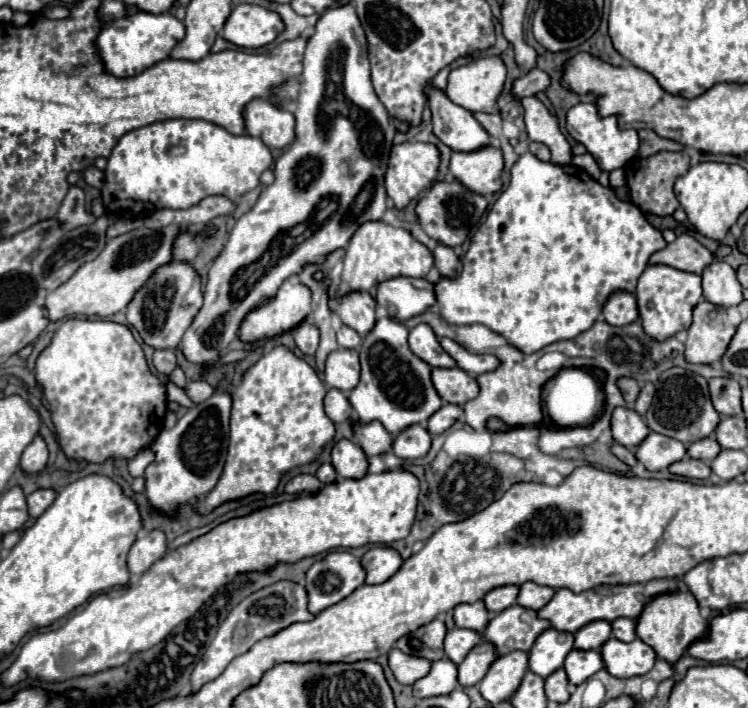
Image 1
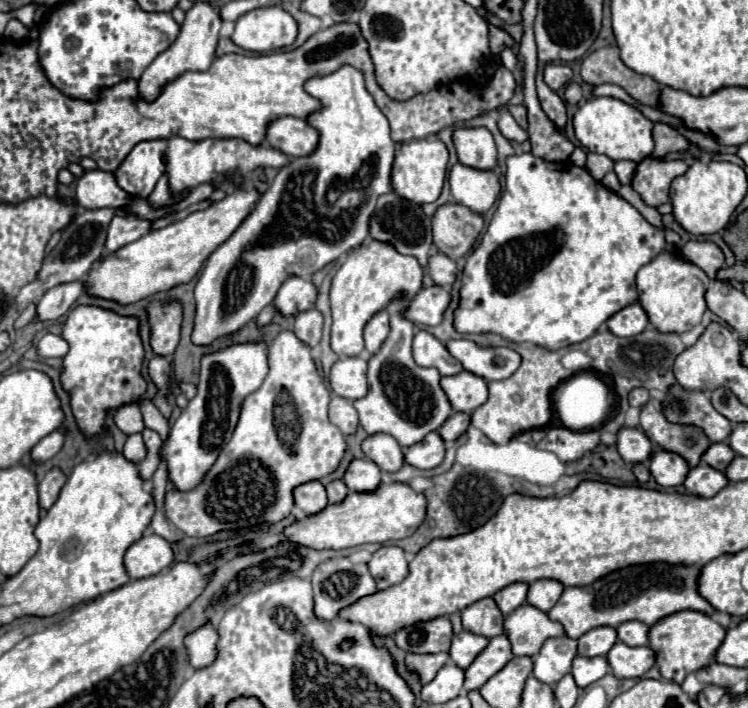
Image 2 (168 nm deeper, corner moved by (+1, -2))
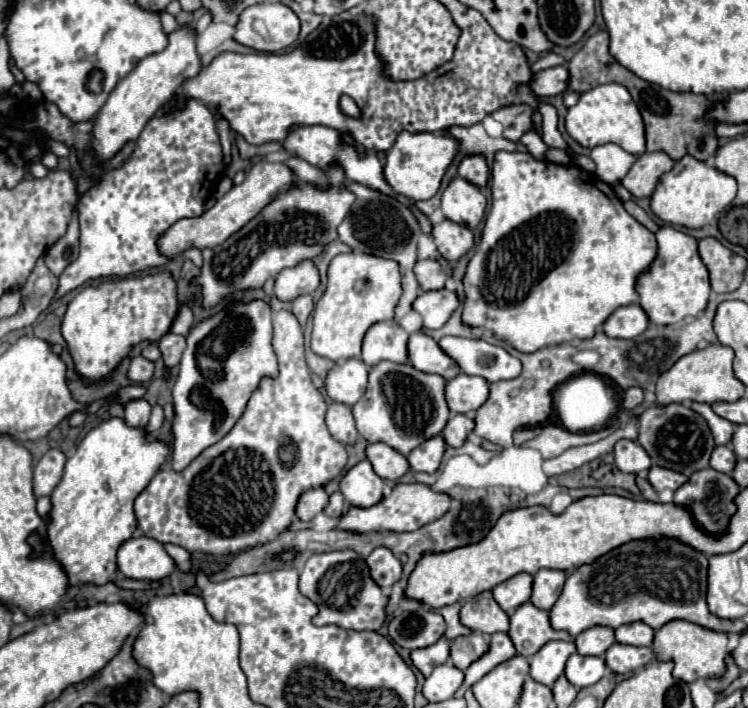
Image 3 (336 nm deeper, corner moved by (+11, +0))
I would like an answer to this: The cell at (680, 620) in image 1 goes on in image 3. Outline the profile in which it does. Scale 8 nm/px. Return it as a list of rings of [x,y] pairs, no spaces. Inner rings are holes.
[[[669,621],[667,625],[663,625],[657,633],[655,633],[655,641],[653,641],[653,649],[657,653],[657,659],[673,659],[675,669],[673,669],[673,677],[683,679],[685,683],[693,683],[697,679],[719,679],[725,675],[727,671],[727,663],[725,657],[729,655],[727,651],[727,635],[725,633],[717,633],[699,625],[693,625],[689,621]]]

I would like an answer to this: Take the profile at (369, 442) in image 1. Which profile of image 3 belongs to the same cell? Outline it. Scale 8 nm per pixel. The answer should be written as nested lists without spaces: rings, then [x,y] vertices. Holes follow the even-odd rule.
[[[371,443],[367,447],[367,459],[381,479],[397,481],[409,471],[409,461],[385,443]]]

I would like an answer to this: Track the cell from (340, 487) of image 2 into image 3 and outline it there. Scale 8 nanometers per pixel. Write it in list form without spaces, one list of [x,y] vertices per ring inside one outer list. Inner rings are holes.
[[[333,493],[329,499],[329,505],[325,507],[327,517],[341,517],[345,513],[345,499],[341,493]]]

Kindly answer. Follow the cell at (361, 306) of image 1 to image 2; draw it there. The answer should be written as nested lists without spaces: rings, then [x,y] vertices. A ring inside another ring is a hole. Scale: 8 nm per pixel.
[[[383,309],[383,311],[379,311],[379,315],[373,315],[373,317],[367,321],[367,327],[363,329],[365,349],[367,349],[371,355],[377,353],[387,335],[389,335],[389,315],[387,315],[387,309]]]

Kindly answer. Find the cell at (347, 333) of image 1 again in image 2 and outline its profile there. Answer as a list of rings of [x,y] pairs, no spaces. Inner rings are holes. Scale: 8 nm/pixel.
[[[369,241],[353,249],[333,277],[331,285],[331,349],[337,355],[359,355],[363,351],[363,327],[379,309],[387,307],[395,297],[411,299],[423,287],[423,267],[415,257],[399,255],[391,243]]]

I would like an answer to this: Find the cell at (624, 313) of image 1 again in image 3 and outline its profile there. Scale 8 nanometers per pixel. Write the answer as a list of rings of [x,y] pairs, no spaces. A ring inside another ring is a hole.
[[[627,305],[611,313],[611,317],[603,325],[603,331],[615,339],[633,339],[641,335],[647,329],[647,325],[647,313],[639,305]]]

